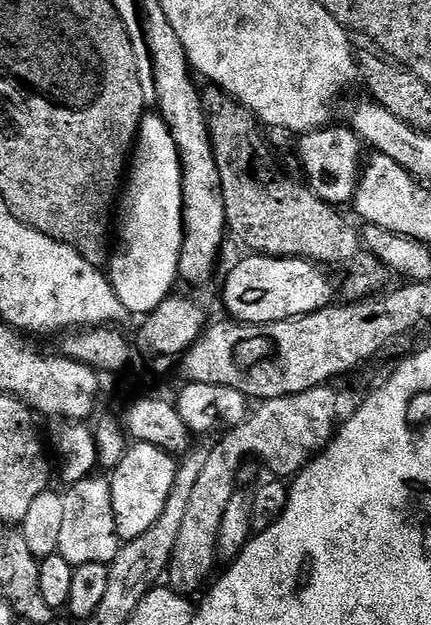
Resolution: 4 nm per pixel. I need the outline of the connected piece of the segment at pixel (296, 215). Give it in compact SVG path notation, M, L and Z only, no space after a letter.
M215 86L205 87L202 95L204 108L208 112L214 158L218 162L218 172L222 174L222 198L226 202L229 233L233 237L236 235L248 247L249 253L258 256L276 256L280 260L311 260L313 264L327 266L329 269L341 268L348 275L344 280L344 288L352 295L349 297L353 301L383 293L389 287L390 271L387 265L360 243L357 229L352 229L336 213L339 211L333 205L313 194L307 183L300 181L299 184L286 173L279 172L272 165L271 158L264 156L268 152L268 144L260 133L262 125L255 114Z

